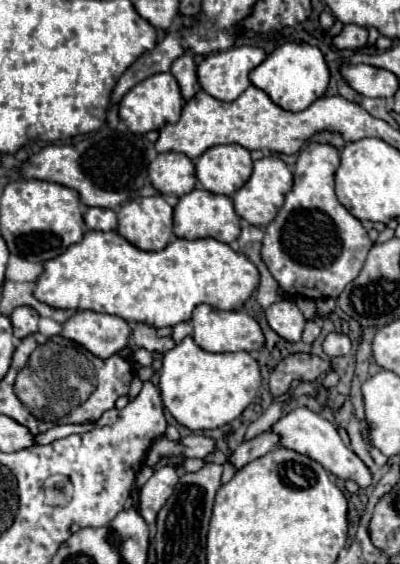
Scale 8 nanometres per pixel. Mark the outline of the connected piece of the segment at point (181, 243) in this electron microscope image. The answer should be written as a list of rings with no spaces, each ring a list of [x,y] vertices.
[[[87,231],[81,243],[71,245],[65,253],[43,263],[43,273],[35,281],[33,295],[53,309],[97,311],[119,315],[131,323],[149,323],[153,327],[173,327],[183,321],[191,321],[193,309],[201,303],[211,307],[233,311],[239,309],[259,285],[259,271],[245,257],[235,253],[227,243],[215,239],[175,239],[161,251],[141,251],[131,245],[117,231]]]

